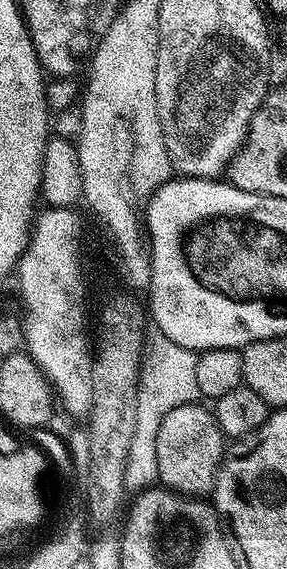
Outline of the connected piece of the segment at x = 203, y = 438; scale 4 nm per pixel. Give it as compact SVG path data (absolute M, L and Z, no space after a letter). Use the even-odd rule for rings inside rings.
M198 402L177 405L173 413L165 413L161 429L157 429L158 482L178 495L207 497L215 490L215 475L225 454L225 436L214 414Z

